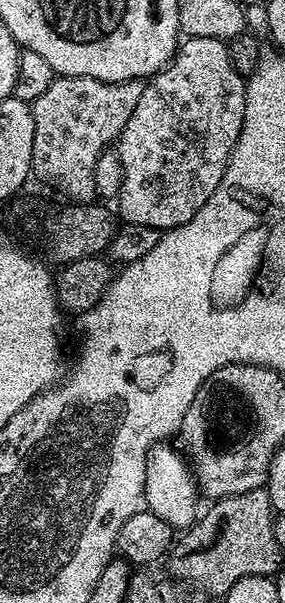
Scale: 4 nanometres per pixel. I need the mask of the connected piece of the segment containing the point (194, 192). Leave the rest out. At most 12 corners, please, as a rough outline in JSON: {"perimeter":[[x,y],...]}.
{"perimeter":[[188,37],[114,147],[119,218],[210,201],[246,117],[225,40]]}

